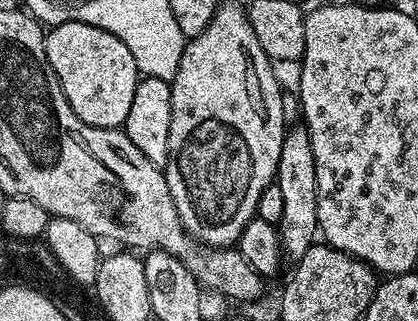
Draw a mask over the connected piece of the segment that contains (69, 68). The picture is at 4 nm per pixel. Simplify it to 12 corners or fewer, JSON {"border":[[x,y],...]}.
{"border":[[69,19],[45,48],[74,113],[124,128],[139,78],[119,37]]}

